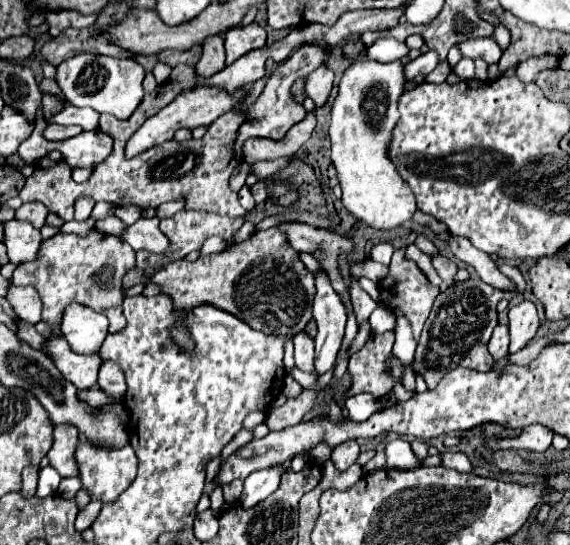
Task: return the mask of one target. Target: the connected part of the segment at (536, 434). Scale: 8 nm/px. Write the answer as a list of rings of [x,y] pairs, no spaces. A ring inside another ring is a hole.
[[[527,426],[517,438],[505,440],[489,440],[489,448],[513,448],[513,450],[531,450],[531,452],[545,452],[551,446],[553,434],[543,426]]]

